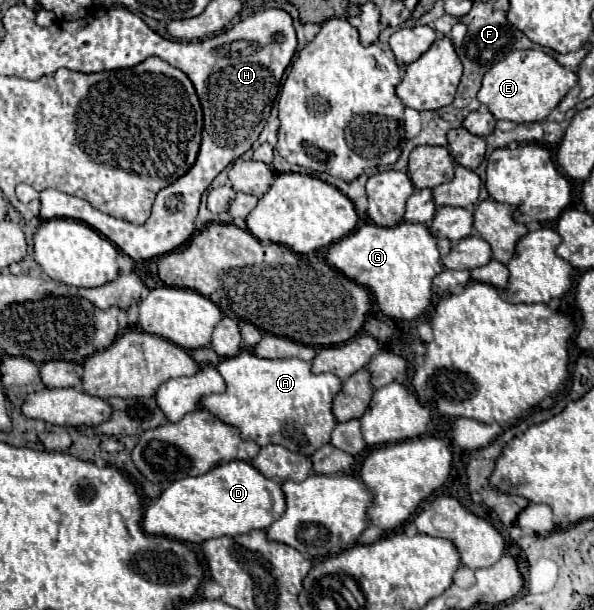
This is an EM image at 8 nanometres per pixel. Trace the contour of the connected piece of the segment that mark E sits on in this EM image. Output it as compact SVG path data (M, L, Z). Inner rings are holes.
M514 50L502 62L492 66L478 92L478 100L490 108L496 120L512 120L516 124L540 122L560 104L570 88L578 84L578 76L558 64L550 54L542 50Z

